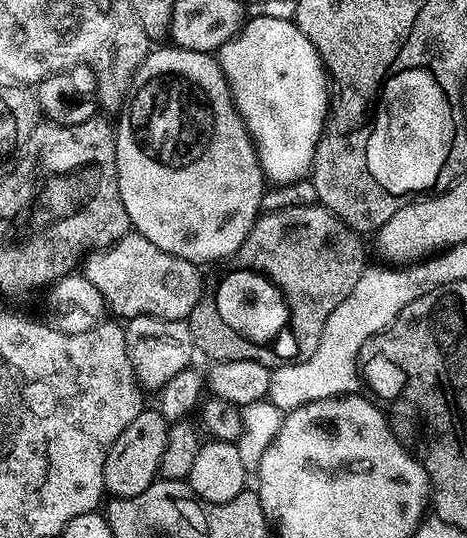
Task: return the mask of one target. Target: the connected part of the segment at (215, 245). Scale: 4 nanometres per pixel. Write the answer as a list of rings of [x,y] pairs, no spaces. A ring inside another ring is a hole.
[[[176,46],[169,48],[154,47],[145,61],[139,66],[139,70],[133,75],[129,83],[129,95],[120,109],[121,121],[115,124],[115,154],[117,155],[117,185],[119,186],[119,198],[123,198],[123,206],[129,215],[129,223],[147,242],[155,242],[159,250],[167,254],[175,254],[179,258],[189,260],[198,266],[205,266],[210,262],[220,262],[228,259],[239,250],[239,246],[245,244],[247,234],[253,229],[261,208],[261,195],[267,189],[267,181],[261,173],[261,163],[257,157],[257,148],[249,137],[247,126],[239,114],[239,110],[233,101],[233,95],[229,89],[227,78],[223,70],[217,64],[216,55],[208,52],[196,52]]]

